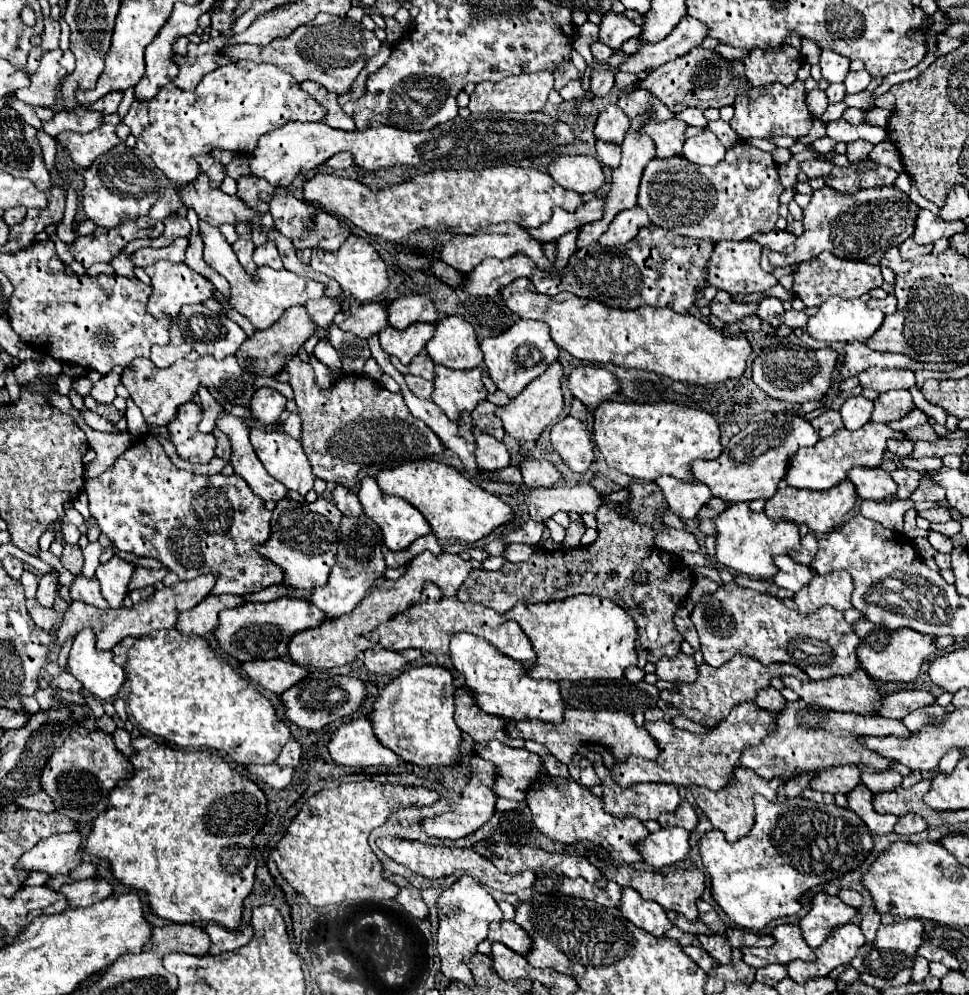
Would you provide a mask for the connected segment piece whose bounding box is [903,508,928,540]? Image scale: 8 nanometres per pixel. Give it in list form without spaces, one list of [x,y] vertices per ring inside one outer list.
[[[912,508],[910,510],[907,510],[904,516],[904,534],[905,536],[912,540],[916,537],[923,537],[927,538],[928,530],[920,529],[916,525],[916,513],[917,510]]]

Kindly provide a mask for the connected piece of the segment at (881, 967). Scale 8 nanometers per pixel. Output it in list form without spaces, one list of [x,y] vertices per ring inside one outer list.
[[[900,920],[900,922],[892,922],[892,924],[882,924],[878,928],[876,940],[866,942],[860,948],[860,952],[856,954],[856,960],[850,962],[850,966],[854,966],[858,972],[868,972],[874,976],[890,978],[904,968],[912,968],[916,950],[922,944],[922,934],[924,934],[924,926],[920,920]]]

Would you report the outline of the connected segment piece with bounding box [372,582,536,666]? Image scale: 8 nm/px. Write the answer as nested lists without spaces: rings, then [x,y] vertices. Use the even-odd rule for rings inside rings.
[[[426,582],[422,588],[422,596],[418,602],[414,602],[404,612],[392,616],[388,622],[380,624],[372,636],[378,640],[382,648],[388,650],[406,650],[406,648],[420,648],[422,652],[434,652],[434,654],[448,654],[448,636],[452,632],[470,632],[474,636],[480,636],[494,644],[502,654],[522,662],[522,664],[534,664],[536,656],[530,646],[528,636],[522,632],[522,628],[514,620],[506,620],[502,614],[494,612],[492,608],[486,608],[482,604],[474,602],[460,602],[456,596],[444,596],[436,584]]]

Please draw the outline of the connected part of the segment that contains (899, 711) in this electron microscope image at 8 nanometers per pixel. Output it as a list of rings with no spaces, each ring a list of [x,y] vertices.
[[[902,690],[896,694],[886,694],[880,700],[878,716],[902,720],[908,712],[912,712],[920,706],[928,706],[932,702],[936,702],[936,698],[924,690]]]

